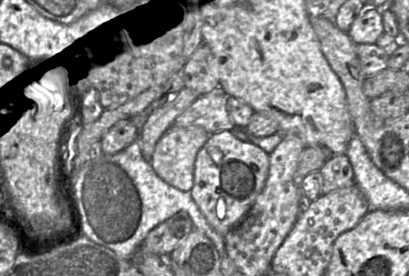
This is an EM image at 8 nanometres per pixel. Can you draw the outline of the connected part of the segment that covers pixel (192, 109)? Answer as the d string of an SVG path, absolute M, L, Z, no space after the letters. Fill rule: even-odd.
M220 88L198 97L173 122L176 127L199 126L210 135L231 131L233 124L227 111L228 95Z

